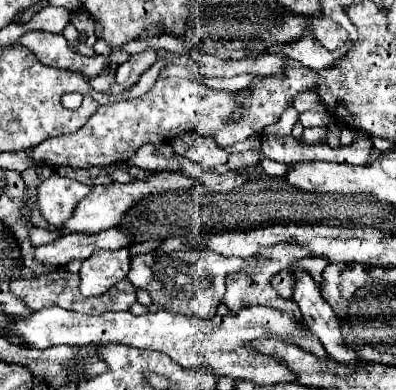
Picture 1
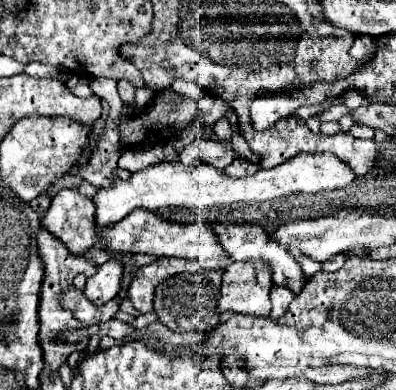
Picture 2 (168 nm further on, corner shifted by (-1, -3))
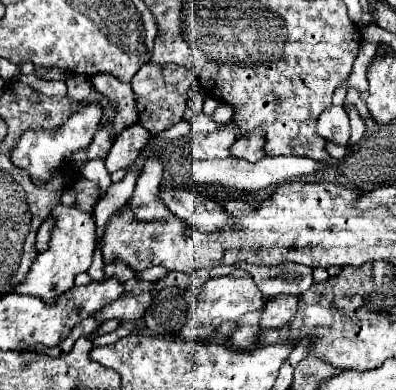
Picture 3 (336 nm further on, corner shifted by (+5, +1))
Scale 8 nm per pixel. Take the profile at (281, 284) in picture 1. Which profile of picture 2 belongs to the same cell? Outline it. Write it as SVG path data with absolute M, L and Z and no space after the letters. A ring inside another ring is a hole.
M272 286L272 292L270 292L270 300L272 300L272 312L270 312L270 318L272 320L278 320L286 314L290 302L294 300L294 292L288 290L286 286Z

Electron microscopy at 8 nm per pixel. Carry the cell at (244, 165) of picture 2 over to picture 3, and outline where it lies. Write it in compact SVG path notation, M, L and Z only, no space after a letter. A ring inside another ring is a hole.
M252 130L244 136L240 136L234 144L232 144L232 156L234 158L242 158L246 162L258 162L264 154L262 154L262 146L264 146L264 130Z

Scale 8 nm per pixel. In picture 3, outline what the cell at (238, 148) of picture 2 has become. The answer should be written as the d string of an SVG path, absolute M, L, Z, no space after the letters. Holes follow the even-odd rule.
M203 113L198 114L196 118L189 123L191 125L192 135L197 133L211 133L214 131L214 129L224 126L216 122L211 116Z

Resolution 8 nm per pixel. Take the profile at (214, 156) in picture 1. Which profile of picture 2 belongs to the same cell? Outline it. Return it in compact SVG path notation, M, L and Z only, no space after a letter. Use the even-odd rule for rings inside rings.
M196 138L192 144L188 144L180 152L182 164L196 164L196 162L208 162L210 166L224 170L232 160L236 158L230 142L220 142L214 138Z

